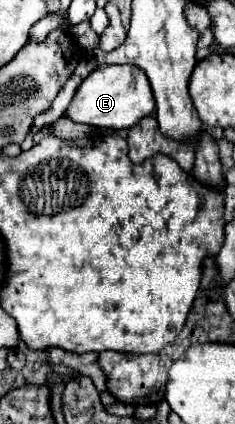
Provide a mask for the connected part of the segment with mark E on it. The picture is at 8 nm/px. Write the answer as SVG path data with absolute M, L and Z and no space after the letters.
M104 65L94 69L82 81L64 115L76 123L84 123L92 127L128 129L134 123L138 123L142 117L152 115L154 109L156 109L154 95L144 71L140 71L134 65Z

